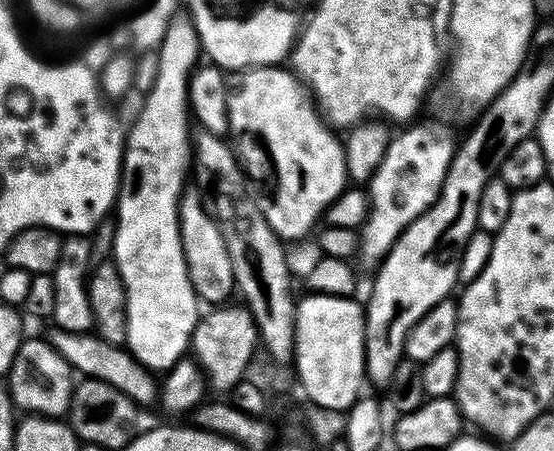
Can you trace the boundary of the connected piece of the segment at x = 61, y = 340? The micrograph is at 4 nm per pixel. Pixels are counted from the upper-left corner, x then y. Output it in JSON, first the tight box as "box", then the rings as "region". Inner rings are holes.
{"box":[47,329,159,405],"region":[[[53,329],[47,335],[61,356],[64,357],[78,376],[107,381],[107,385],[115,385],[115,389],[131,397],[138,405],[156,404],[159,399],[159,379],[148,367],[143,366],[136,357],[124,346],[103,341],[95,333],[78,333]]]}

